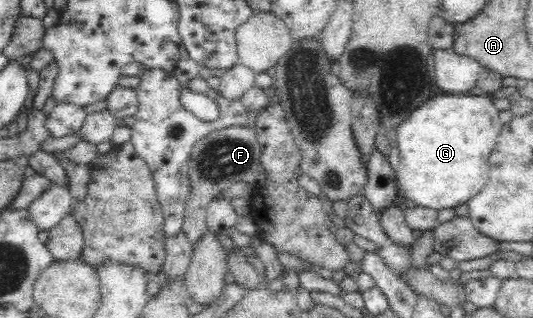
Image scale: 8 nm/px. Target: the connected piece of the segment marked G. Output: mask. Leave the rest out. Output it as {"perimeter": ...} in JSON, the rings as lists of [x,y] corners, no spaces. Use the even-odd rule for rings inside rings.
{"perimeter":[[[437,95],[415,109],[396,127],[399,161],[396,185],[410,204],[429,209],[451,209],[473,197],[485,185],[489,156],[503,122],[487,95]]]}

